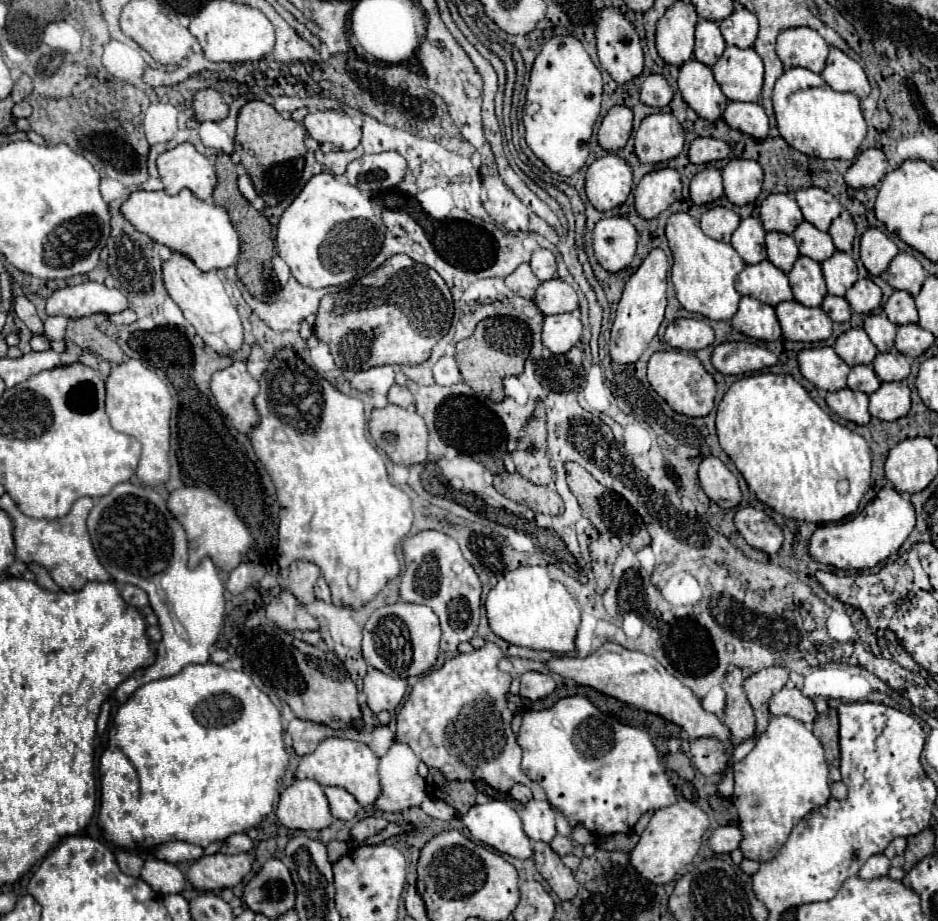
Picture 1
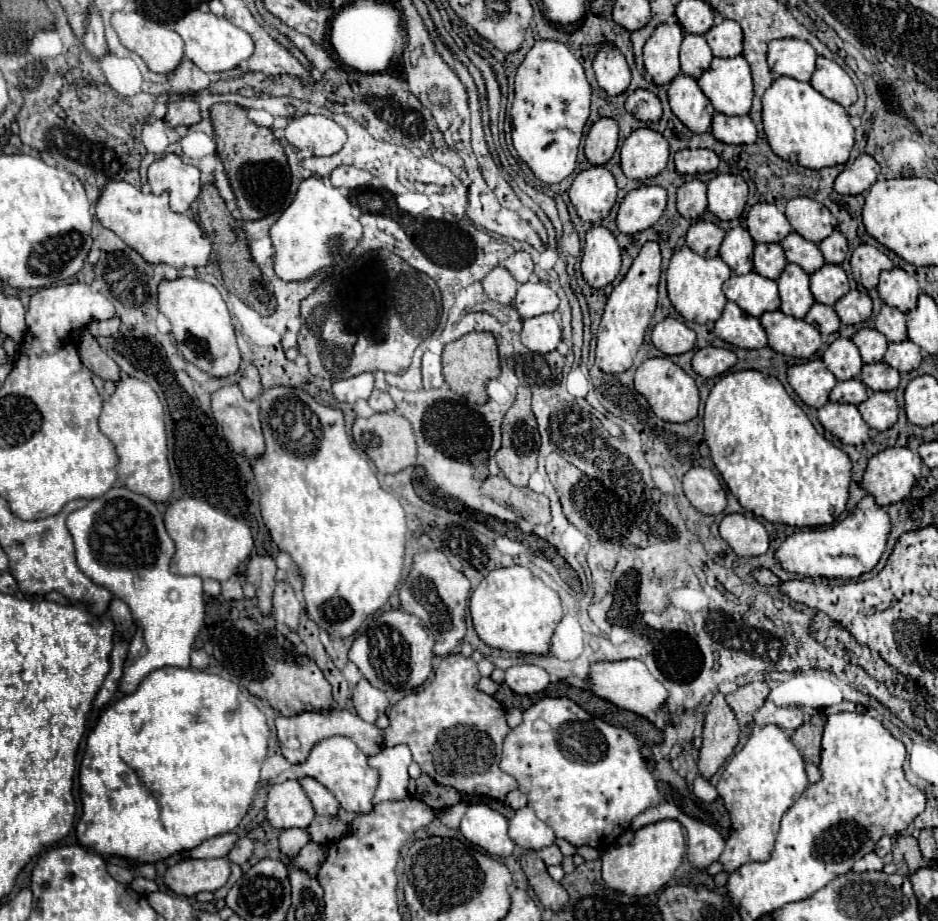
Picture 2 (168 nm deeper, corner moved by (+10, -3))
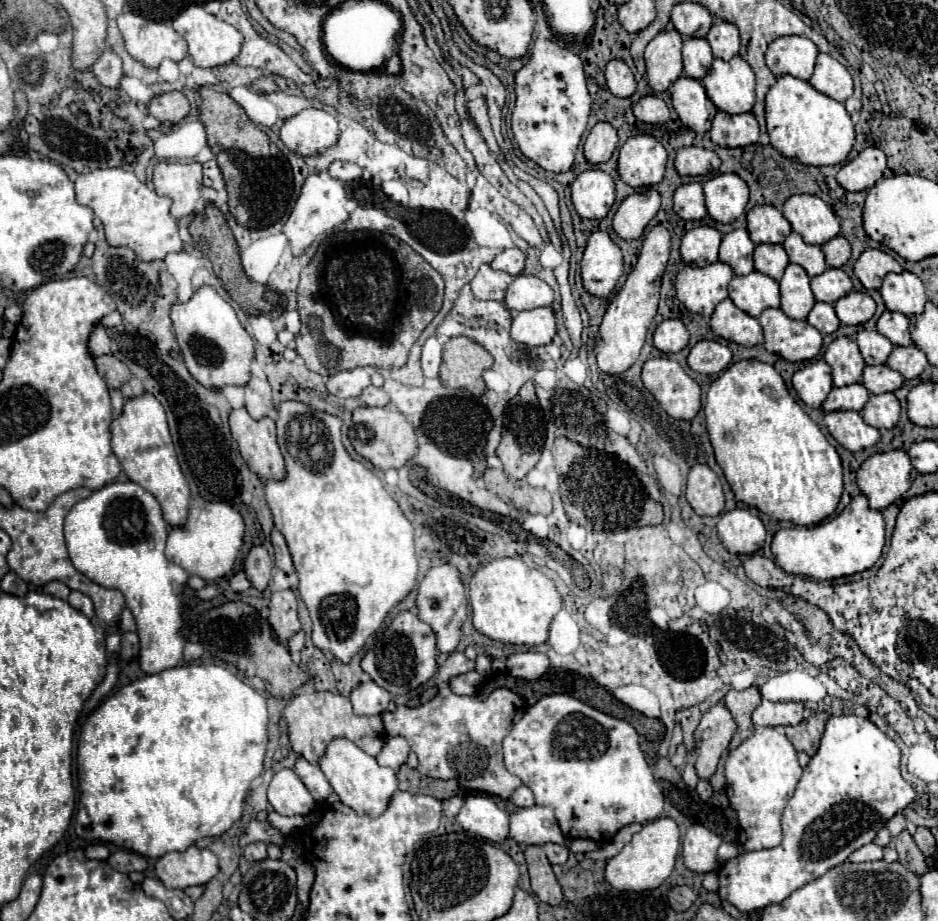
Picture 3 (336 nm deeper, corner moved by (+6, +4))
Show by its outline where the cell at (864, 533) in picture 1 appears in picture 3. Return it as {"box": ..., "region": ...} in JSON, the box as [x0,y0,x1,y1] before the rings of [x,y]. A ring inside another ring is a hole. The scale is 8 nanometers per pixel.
{"box":[771,494,885,580],"region":[[[859,494],[835,518],[813,526],[781,528],[771,542],[775,564],[789,574],[801,574],[817,580],[831,580],[869,570],[885,546],[885,520],[879,510],[869,508],[865,494]]]}

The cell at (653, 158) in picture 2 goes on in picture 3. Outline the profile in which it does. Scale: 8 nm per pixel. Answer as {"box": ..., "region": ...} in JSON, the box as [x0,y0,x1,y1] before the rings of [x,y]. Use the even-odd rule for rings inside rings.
{"box":[617,134,667,188],"region":[[[639,134],[629,138],[621,150],[617,168],[625,184],[639,188],[639,186],[653,186],[661,182],[665,174],[667,152],[659,138],[651,134]]]}

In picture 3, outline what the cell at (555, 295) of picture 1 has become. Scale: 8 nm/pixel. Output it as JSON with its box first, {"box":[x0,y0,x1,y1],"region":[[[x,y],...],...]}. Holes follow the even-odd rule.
{"box":[505,274,553,312],"region":[[[519,274],[505,296],[507,308],[519,312],[533,310],[539,306],[551,306],[551,302],[553,302],[551,286],[531,274]]]}

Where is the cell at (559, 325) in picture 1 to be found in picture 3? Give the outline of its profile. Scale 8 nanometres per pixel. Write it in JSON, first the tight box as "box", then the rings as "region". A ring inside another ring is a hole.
{"box":[511,306,557,346],"region":[[[551,306],[533,308],[529,312],[517,312],[513,316],[511,336],[525,346],[545,346],[557,334],[557,322]]]}

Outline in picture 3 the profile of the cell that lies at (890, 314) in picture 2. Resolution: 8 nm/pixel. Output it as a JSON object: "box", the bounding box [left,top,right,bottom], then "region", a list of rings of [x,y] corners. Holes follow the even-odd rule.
{"box":[877,310,911,346],"region":[[[885,310],[881,314],[881,318],[877,320],[877,330],[887,336],[891,340],[893,346],[901,346],[901,344],[911,344],[911,336],[909,336],[909,318],[901,312],[891,312]]]}

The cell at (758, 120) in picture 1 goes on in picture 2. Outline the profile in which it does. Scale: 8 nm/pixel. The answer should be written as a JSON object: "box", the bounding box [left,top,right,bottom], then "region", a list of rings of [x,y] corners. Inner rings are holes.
{"box":[711,113,757,145],"region":[[[715,113],[711,133],[717,141],[731,143],[731,145],[749,145],[755,143],[757,139],[757,129],[749,115],[727,117],[723,113]]]}

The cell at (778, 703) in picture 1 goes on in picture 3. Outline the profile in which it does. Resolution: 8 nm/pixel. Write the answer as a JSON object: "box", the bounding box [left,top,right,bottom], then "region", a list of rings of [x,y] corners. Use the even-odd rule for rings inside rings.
{"box":[753,700,803,726],"region":[[[763,700],[753,712],[753,722],[757,726],[795,726],[803,720],[801,702],[771,702]]]}

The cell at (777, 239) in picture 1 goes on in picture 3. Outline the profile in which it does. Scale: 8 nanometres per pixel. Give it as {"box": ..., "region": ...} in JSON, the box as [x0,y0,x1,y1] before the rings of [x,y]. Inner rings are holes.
{"box":[755,244,789,280],"region":[[[759,244],[755,246],[755,270],[781,280],[783,270],[787,268],[789,258],[781,244]]]}

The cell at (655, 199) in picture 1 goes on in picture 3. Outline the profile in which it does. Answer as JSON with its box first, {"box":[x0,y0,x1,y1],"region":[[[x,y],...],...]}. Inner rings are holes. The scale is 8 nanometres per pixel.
{"box":[613,188,661,240],"region":[[[655,188],[629,194],[615,212],[613,228],[623,240],[639,238],[645,226],[661,208],[661,196]]]}

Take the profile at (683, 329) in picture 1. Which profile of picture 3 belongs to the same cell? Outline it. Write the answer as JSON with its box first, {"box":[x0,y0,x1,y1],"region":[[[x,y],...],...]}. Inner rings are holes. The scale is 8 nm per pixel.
{"box":[653,318,689,354],"region":[[[669,318],[657,326],[653,334],[653,342],[655,342],[655,348],[659,348],[665,354],[679,352],[689,344],[689,330],[681,320]]]}

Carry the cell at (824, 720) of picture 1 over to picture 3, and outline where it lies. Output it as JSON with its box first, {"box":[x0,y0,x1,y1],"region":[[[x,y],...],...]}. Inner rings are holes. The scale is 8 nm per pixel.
{"box":[787,712,829,756],"region":[[[813,712],[801,724],[787,726],[787,738],[799,752],[807,752],[809,756],[813,756],[819,748],[819,740],[823,736],[827,718],[829,718],[827,712]]]}

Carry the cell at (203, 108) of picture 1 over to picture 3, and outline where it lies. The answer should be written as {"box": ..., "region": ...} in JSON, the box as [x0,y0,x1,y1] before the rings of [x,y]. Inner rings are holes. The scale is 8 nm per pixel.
{"box":[149,92,191,122],"region":[[[165,92],[153,98],[149,104],[149,114],[161,122],[179,122],[191,112],[191,104],[183,92]]]}

